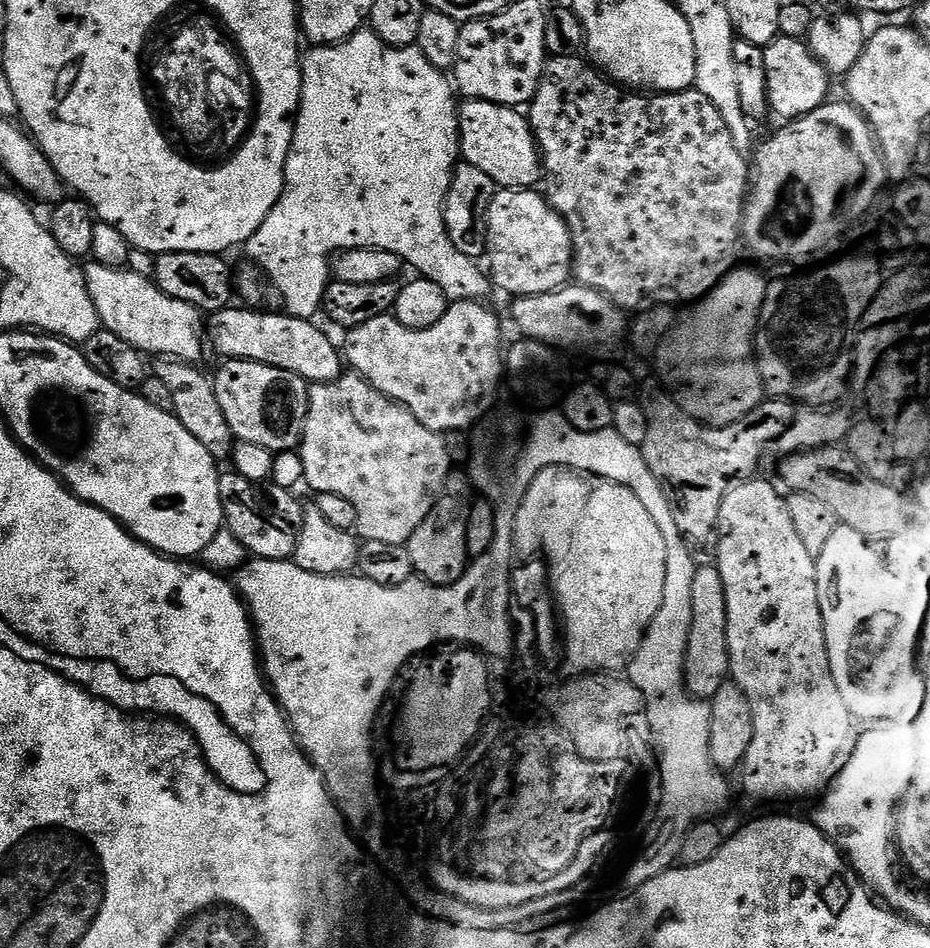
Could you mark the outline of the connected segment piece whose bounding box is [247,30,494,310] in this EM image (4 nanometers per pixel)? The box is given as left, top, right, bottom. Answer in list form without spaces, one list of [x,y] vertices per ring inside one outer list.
[[[357,30],[353,32],[351,35],[345,37],[344,40],[337,41],[336,44],[322,44],[319,46],[312,46],[309,47],[309,52],[305,51],[302,56],[302,63],[300,66],[300,106],[296,109],[294,113],[294,123],[292,126],[292,140],[288,144],[288,156],[284,159],[284,183],[278,193],[278,195],[273,199],[272,206],[269,208],[268,213],[264,215],[263,220],[260,221],[259,224],[256,225],[255,228],[252,229],[250,235],[247,237],[248,240],[248,256],[253,265],[263,275],[266,277],[268,275],[268,280],[270,283],[276,287],[276,292],[280,295],[280,300],[285,309],[288,310],[304,310],[300,308],[308,308],[312,304],[312,284],[316,284],[319,282],[320,279],[323,278],[324,272],[326,276],[326,257],[331,253],[333,250],[339,250],[342,248],[377,248],[378,250],[382,250],[383,252],[390,252],[392,253],[393,257],[397,261],[405,260],[406,263],[412,267],[412,270],[415,270],[419,275],[425,276],[426,278],[430,278],[430,282],[434,282],[437,284],[441,290],[445,293],[448,292],[456,292],[452,294],[467,294],[469,297],[472,298],[485,298],[484,296],[488,296],[491,292],[494,292],[494,285],[486,275],[485,269],[483,267],[480,268],[478,265],[475,264],[474,261],[471,260],[470,257],[467,255],[469,254],[465,249],[459,248],[458,246],[454,246],[454,242],[450,242],[450,238],[446,234],[446,230],[444,229],[444,219],[442,217],[442,208],[441,205],[438,203],[438,192],[436,196],[436,183],[440,180],[440,175],[447,173],[449,169],[453,167],[454,159],[452,160],[452,155],[455,157],[458,152],[458,140],[457,137],[454,135],[454,104],[452,108],[452,96],[454,97],[454,88],[453,85],[450,83],[449,77],[445,75],[441,69],[436,68],[432,63],[425,56],[420,53],[420,49],[415,46],[407,46],[403,48],[396,48],[390,44],[385,44],[382,38],[378,38],[376,33],[371,30]]]

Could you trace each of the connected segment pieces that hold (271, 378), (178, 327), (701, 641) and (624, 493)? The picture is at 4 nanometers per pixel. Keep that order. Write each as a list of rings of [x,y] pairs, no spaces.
[[[224,358],[219,363],[216,373],[211,373],[210,376],[212,393],[228,424],[229,433],[237,441],[265,450],[275,449],[275,444],[283,438],[284,431],[288,428],[288,415],[292,412],[288,373],[280,368],[250,360]]]
[[[95,262],[89,263],[89,265],[89,268],[84,268],[82,272],[84,285],[88,288],[88,294],[98,310],[103,327],[118,334],[118,338],[130,342],[130,346],[137,348],[141,354],[153,352],[153,357],[156,358],[175,358],[185,362],[196,362],[200,351],[206,348],[206,340],[202,335],[202,316],[197,309],[178,298],[170,298],[170,294],[163,292],[152,283],[149,277],[139,276],[137,272],[124,268],[107,268]]]
[[[697,567],[692,587],[692,634],[689,644],[687,687],[697,698],[719,697],[730,680],[732,658],[728,649],[728,610],[726,608],[726,586],[719,568]]]
[[[600,482],[590,494],[582,520],[578,523],[576,540],[560,572],[556,592],[564,611],[562,624],[568,627],[568,668],[572,674],[616,674],[635,661],[650,629],[657,623],[665,594],[666,540],[662,530],[642,506],[638,494],[621,484]]]

